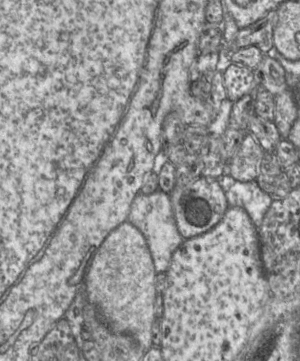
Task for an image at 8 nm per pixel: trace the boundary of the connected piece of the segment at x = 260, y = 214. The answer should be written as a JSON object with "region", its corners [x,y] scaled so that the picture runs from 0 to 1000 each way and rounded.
{"region":[[[753,479],[720,496],[747,529],[763,573],[810,576],[850,629],[863,632],[907,565],[907,540],[880,532],[853,499],[797,504]]]}

